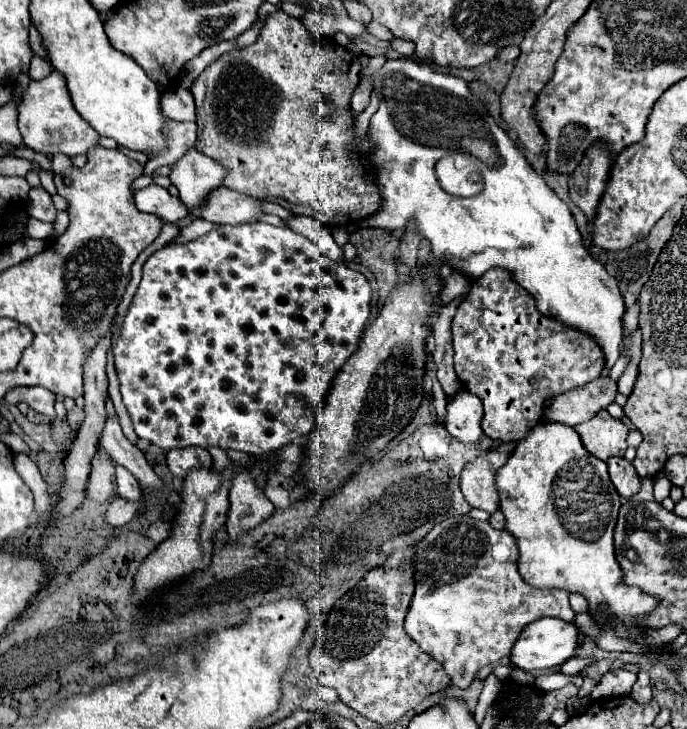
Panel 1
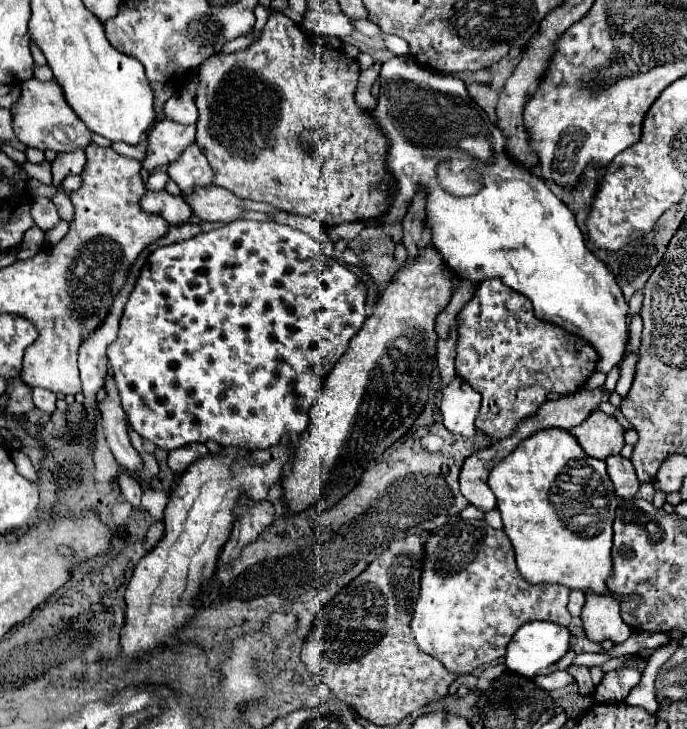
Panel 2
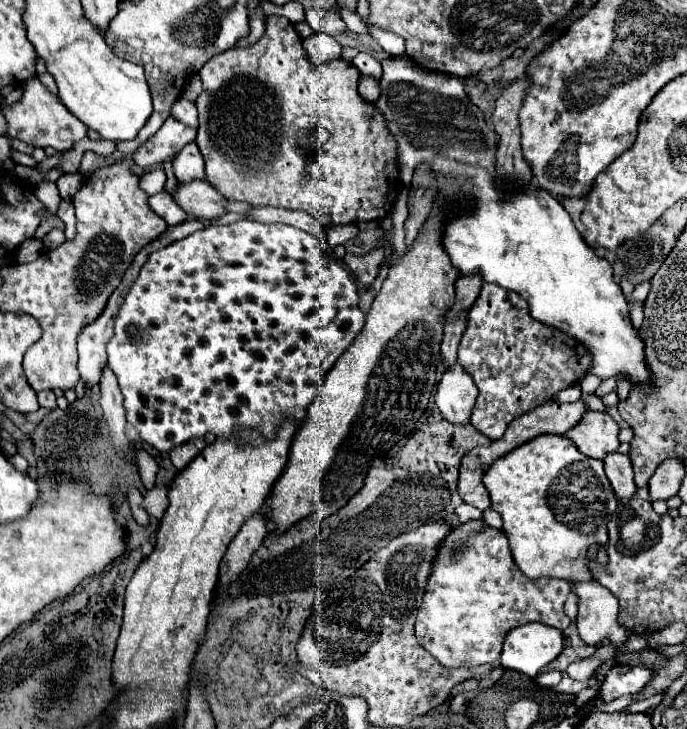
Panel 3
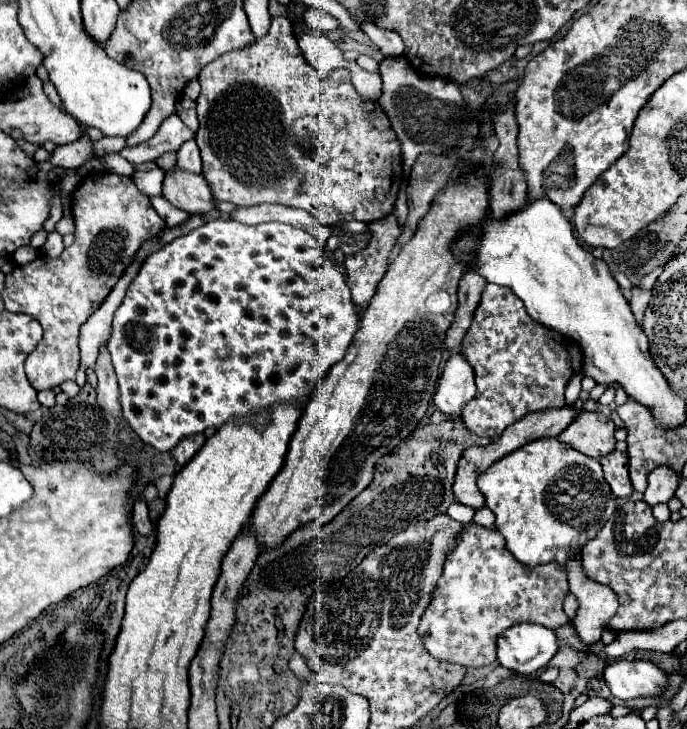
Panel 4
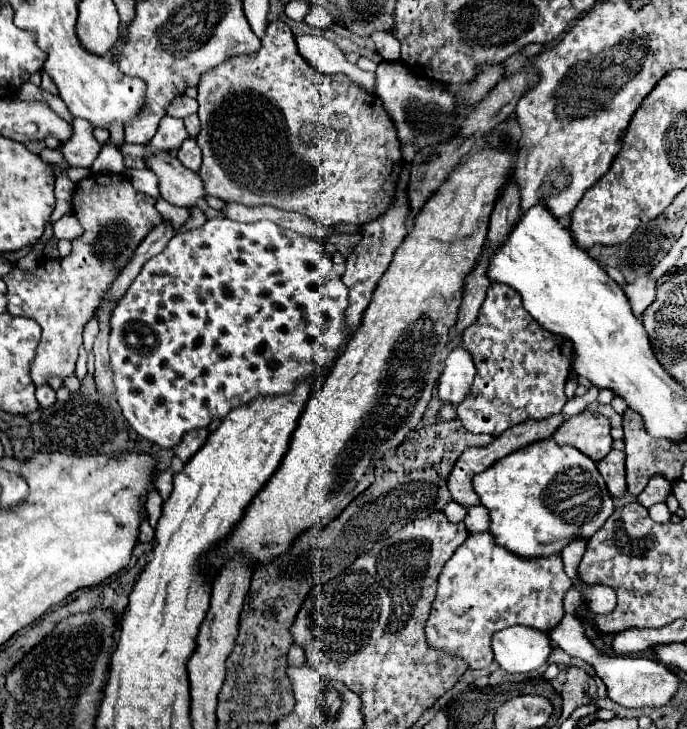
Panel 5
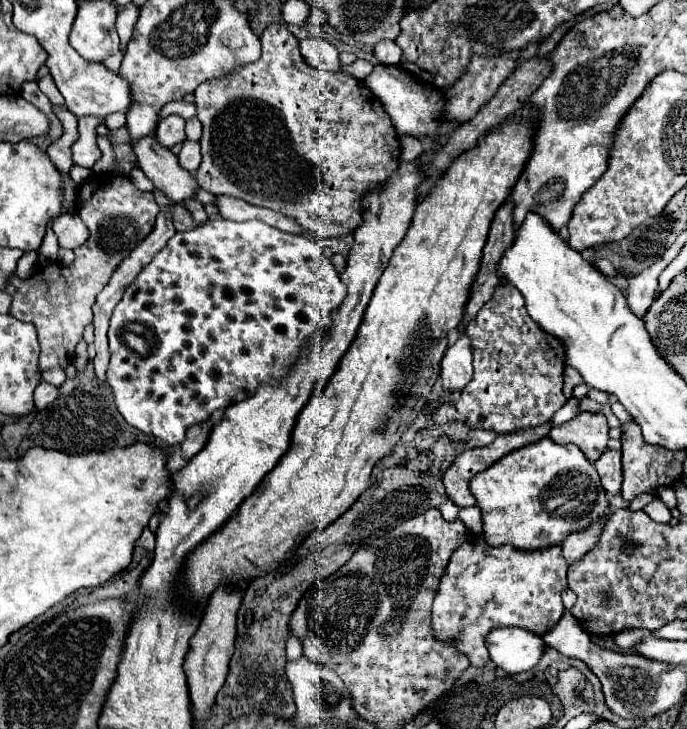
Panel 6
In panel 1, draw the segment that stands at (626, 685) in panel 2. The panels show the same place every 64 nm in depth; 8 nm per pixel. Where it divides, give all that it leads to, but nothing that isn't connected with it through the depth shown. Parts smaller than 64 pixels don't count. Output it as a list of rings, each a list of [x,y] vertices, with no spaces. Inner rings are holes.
[[[622,668],[610,670],[596,684],[590,698],[600,700],[600,698],[612,698],[612,696],[628,696],[632,692],[634,682],[636,682],[634,672],[628,672],[628,670],[622,670]]]

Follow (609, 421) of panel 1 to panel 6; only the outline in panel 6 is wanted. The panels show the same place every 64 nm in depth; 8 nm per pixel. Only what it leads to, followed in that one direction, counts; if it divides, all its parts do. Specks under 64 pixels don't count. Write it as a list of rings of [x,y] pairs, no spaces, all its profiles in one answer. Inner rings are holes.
[[[580,412],[566,424],[554,426],[550,438],[556,444],[576,444],[590,462],[596,462],[608,448],[608,422],[602,414]]]

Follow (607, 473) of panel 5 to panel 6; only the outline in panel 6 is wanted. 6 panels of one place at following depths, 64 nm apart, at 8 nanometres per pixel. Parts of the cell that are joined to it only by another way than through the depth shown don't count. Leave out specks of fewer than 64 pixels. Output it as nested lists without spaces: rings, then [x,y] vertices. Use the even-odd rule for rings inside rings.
[[[606,450],[600,460],[594,462],[600,480],[608,494],[620,494],[622,488],[622,454],[618,450]]]

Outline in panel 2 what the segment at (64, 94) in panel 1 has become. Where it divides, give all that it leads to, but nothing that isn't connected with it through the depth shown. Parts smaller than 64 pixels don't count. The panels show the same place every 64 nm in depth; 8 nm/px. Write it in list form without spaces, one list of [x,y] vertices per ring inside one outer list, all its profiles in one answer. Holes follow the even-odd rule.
[[[56,80],[22,82],[22,96],[12,106],[12,116],[14,116],[14,132],[16,132],[18,140],[22,144],[26,144],[28,148],[38,148],[42,152],[54,150],[54,152],[62,154],[62,152],[74,152],[78,148],[84,150],[92,142],[92,132],[68,106],[68,102],[62,94],[62,88]]]

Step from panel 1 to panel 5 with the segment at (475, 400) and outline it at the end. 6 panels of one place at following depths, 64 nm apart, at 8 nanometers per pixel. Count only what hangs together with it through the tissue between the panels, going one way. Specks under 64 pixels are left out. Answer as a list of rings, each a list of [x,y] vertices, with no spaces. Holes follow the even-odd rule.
[[[456,348],[448,354],[444,362],[444,372],[438,382],[438,396],[442,404],[460,404],[474,382],[476,370],[472,364],[472,358],[468,358],[468,352],[464,348]]]

